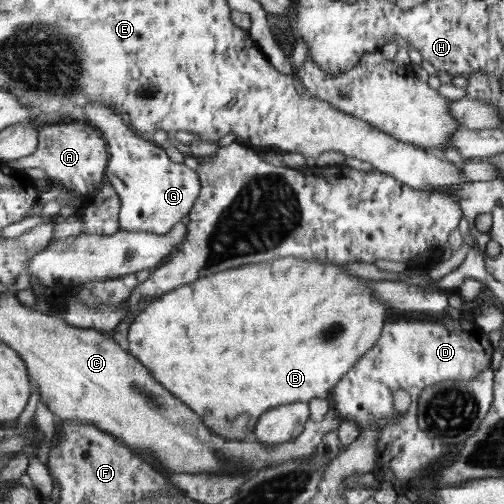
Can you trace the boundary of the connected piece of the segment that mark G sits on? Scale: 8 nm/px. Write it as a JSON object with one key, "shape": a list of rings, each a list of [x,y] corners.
{"shape":[[[90,102],[85,108],[84,116],[89,124],[102,131],[108,143],[110,160],[106,169],[106,178],[116,186],[121,197],[119,218],[123,231],[167,234],[185,216],[191,215],[195,203],[202,194],[201,178],[195,170],[191,170],[181,162],[173,162],[173,158],[169,158],[169,152],[164,150],[164,146],[160,147],[150,138],[138,134],[131,126],[127,126],[112,108],[100,102]]]}

